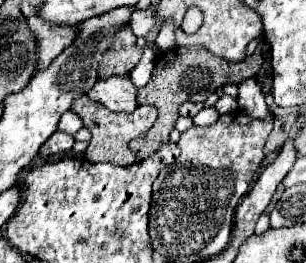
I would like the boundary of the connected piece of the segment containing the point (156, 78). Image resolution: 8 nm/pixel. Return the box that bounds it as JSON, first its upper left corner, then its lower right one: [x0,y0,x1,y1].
[129,44,263,160]

